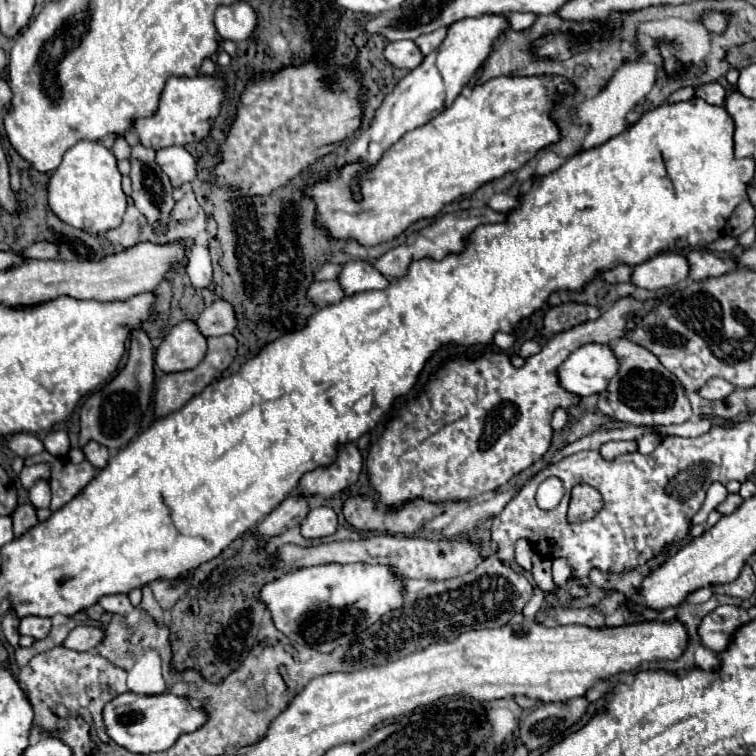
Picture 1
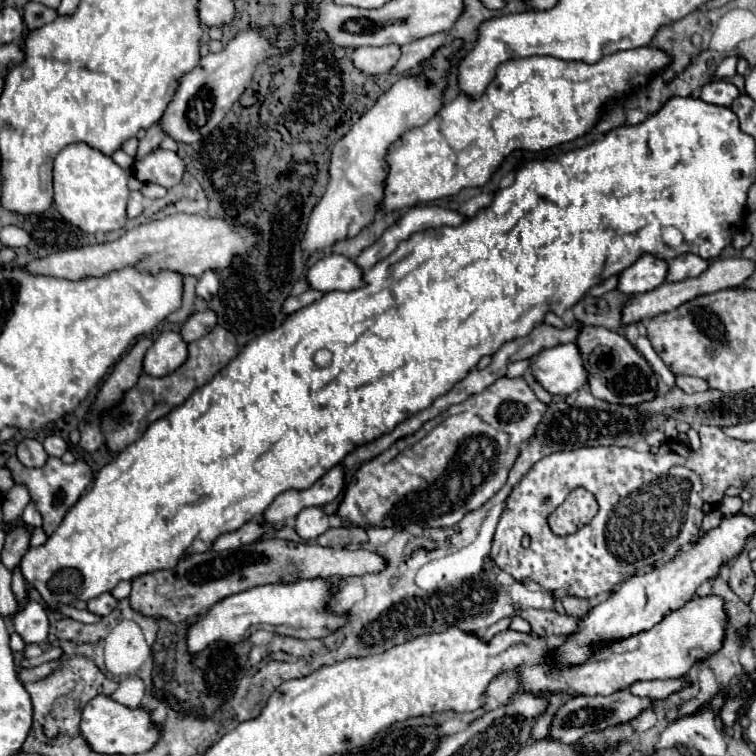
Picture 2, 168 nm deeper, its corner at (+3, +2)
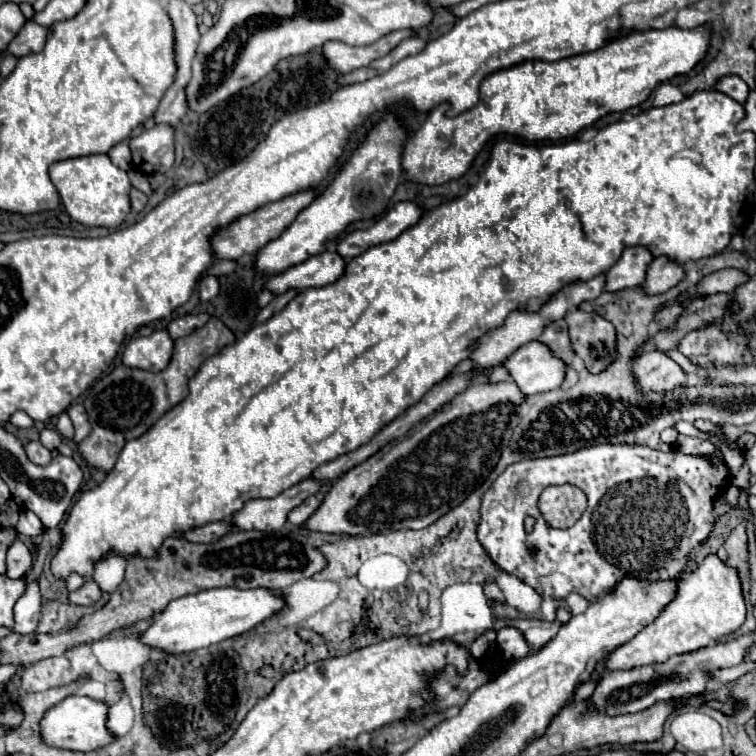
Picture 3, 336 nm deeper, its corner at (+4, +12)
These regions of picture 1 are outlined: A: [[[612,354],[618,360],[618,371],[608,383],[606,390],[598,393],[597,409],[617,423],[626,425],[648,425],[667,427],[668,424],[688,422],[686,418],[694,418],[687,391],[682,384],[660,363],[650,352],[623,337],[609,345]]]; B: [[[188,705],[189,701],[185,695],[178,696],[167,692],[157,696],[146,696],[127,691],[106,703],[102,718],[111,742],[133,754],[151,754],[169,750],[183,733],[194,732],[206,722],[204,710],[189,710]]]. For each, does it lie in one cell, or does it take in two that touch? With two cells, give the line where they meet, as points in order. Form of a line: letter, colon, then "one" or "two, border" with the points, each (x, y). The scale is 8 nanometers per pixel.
A: one
B: one

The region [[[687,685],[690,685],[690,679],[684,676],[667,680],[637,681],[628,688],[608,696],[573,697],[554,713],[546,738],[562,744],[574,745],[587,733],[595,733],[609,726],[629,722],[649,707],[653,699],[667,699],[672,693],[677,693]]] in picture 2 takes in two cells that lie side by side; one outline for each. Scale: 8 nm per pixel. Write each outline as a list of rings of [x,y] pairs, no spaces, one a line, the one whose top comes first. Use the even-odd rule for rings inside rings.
[[[684,676],[667,680],[637,681],[626,689],[627,692],[634,694],[634,696],[667,699],[672,693],[677,693],[687,685],[690,685],[690,679]]]
[[[627,689],[611,693],[608,696],[573,697],[554,713],[546,738],[562,744],[574,745],[587,733],[595,733],[609,726],[629,722],[649,707],[652,700],[649,697],[634,696],[627,692]]]

